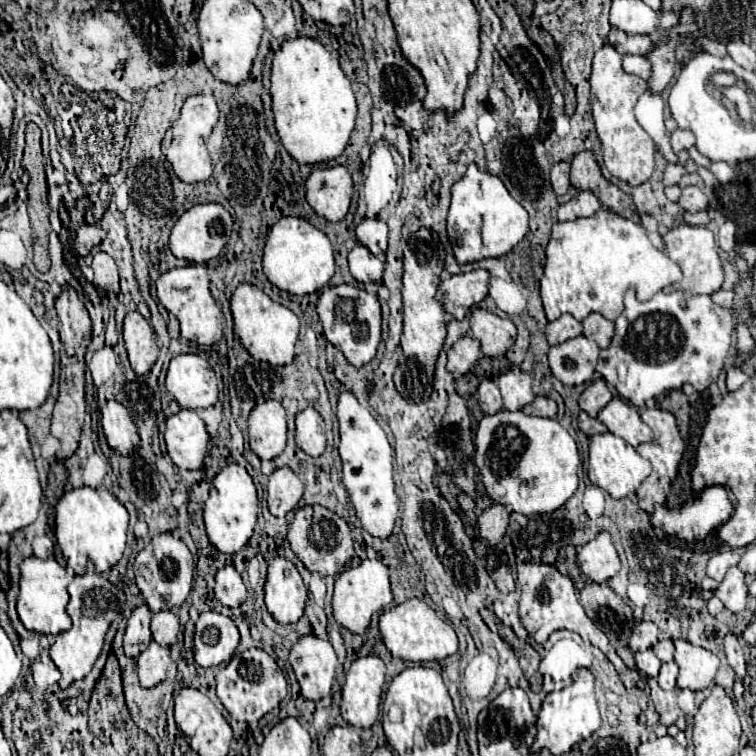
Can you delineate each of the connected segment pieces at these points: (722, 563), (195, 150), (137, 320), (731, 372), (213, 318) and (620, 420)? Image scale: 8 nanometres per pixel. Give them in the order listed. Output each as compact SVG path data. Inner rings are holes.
M734 549L716 553L716 555L708 561L708 577L716 579L716 581L722 581L722 577L724 577L726 571L728 571L728 567L738 565L738 561L740 561L740 553L734 551Z
M192 95L186 99L176 123L166 131L162 153L166 155L168 163L172 165L172 171L176 173L180 181L196 183L196 181L206 181L212 175L214 167L212 167L208 149L206 149L206 141L216 121L218 121L218 107L216 107L214 97L212 95Z
M128 313L124 319L124 343L130 357L130 365L136 375L146 375L158 359L160 347L154 329L140 313Z
M732 367L732 369L728 369L726 371L726 385L728 385L728 391L738 391L746 381L748 381L748 375L742 371L742 369L738 369L738 367Z
M186 265L180 269L166 271L156 281L156 295L160 305L164 305L168 313L176 315L176 319L180 321L182 337L198 345L214 345L222 339L222 325L224 325L222 309L212 299L208 285L210 279L202 265Z
M612 399L600 413L598 419L608 427L616 437L622 437L632 447L652 441L650 427L640 419L638 411L622 399Z

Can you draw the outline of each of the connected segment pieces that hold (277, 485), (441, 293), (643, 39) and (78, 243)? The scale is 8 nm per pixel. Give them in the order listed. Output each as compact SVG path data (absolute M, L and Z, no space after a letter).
M280 467L270 475L268 481L268 509L274 517L284 517L292 511L304 495L302 481L294 475L292 469Z
M484 269L450 275L440 283L436 299L448 315L462 321L466 313L488 295L488 279L490 275Z
M612 29L608 33L608 43L612 47L616 47L618 53L646 53L646 49L650 49L650 37L648 35L628 35L620 29Z
M85 223L80 227L80 231L76 232L75 249L82 257L86 257L92 251L92 247L100 245L105 237L106 233L98 225Z

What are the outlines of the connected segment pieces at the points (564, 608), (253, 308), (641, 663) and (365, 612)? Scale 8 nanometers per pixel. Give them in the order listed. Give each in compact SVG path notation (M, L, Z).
M520 563L516 567L516 571L518 571L520 589L522 589L520 621L524 623L526 631L536 639L536 643L544 643L554 631L560 631L560 629L568 629L568 631L574 631L578 635L586 635L590 639L590 643L594 647L600 647L600 651L616 667L616 671L618 671L622 683L626 685L626 689L634 689L636 687L636 683L640 681L640 675L636 671L630 671L622 663L622 659L616 655L616 651L610 645L610 641L606 639L606 635L588 619L588 615L584 613L582 605L578 603L574 583L570 581L568 575L562 575L562 573L558 573L558 569L554 565L544 565L544 563Z
M240 283L236 287L230 299L230 307L234 315L234 333L240 337L240 343L254 359L268 361L272 365L286 365L292 361L300 321L288 307L272 301L262 289L250 283Z
M652 649L636 653L636 665L638 665L638 671L640 671L640 673L644 673L644 675L648 675L648 677L658 677L660 659L654 655Z
M364 559L360 565L340 573L334 583L334 595L332 595L334 619L352 633L364 633L370 625L372 615L378 613L388 603L392 603L388 569L378 559Z

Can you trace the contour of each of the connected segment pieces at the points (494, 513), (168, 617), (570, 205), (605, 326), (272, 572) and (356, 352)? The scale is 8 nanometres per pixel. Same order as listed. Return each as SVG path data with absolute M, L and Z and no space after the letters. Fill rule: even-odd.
M492 505L490 509L480 513L480 517L478 517L480 535L492 547L496 547L504 539L506 531L508 531L508 517L510 517L510 513L506 511L504 505Z
M164 609L164 611L158 611L158 613L152 615L150 629L152 629L154 641L158 641L160 645L170 647L176 641L176 637L178 637L180 623L178 623L178 617L172 611Z
M580 191L576 197L572 197L568 203L560 205L558 209L558 221L574 221L580 217L594 215L602 205L590 191Z
M590 313L584 321L584 335L588 339L592 339L598 347L606 347L610 345L610 339L614 335L614 323L604 319L600 313Z
M276 557L268 563L266 577L266 607L272 617L284 625L294 623L304 613L306 587L296 565L286 557Z
M354 285L328 287L318 299L318 317L326 339L340 349L352 365L362 367L374 359L380 343L380 301L376 295Z

